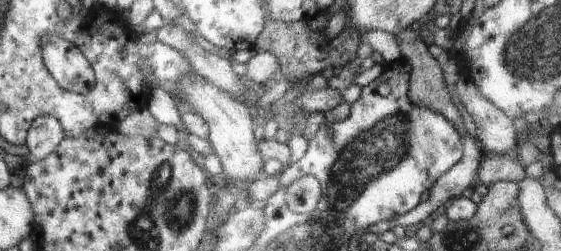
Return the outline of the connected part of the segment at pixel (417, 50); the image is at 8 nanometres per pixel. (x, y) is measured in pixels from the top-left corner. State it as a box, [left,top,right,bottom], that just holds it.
[396,26,466,137]

